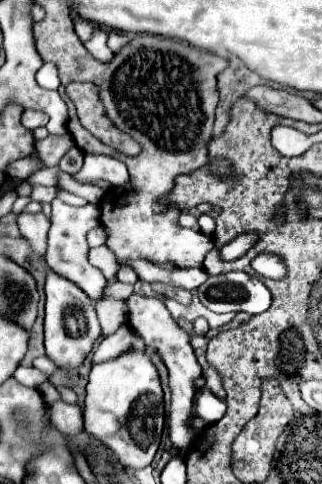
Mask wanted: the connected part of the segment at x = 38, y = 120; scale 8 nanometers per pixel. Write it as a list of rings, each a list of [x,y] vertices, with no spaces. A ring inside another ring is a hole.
[[[24,110],[21,117],[22,125],[33,131],[36,128],[45,126],[49,121],[48,115],[41,111]]]

